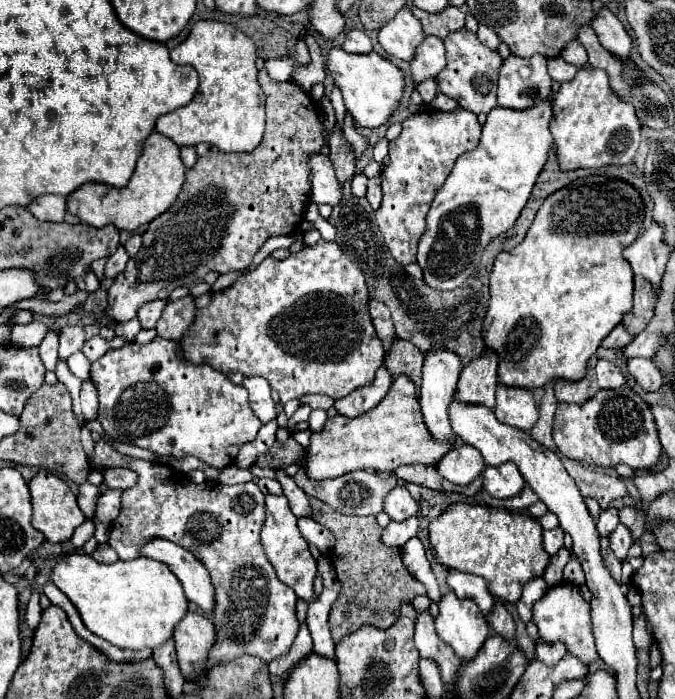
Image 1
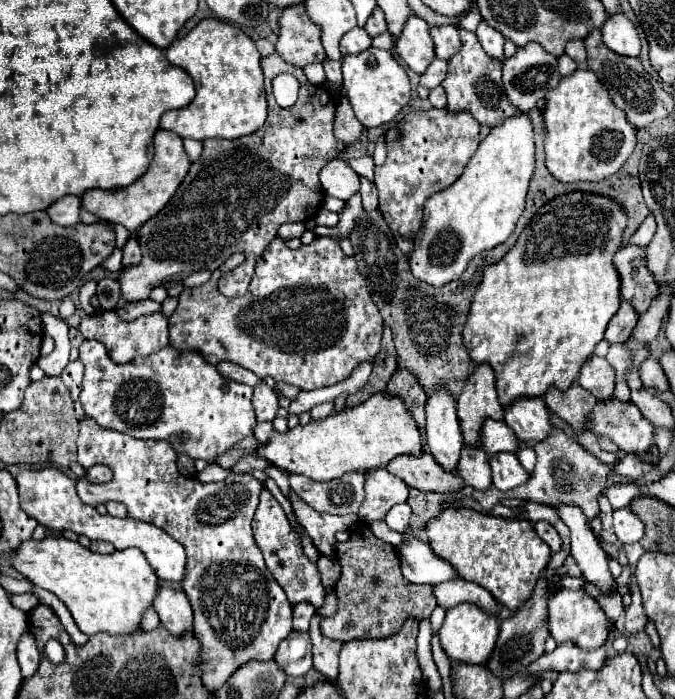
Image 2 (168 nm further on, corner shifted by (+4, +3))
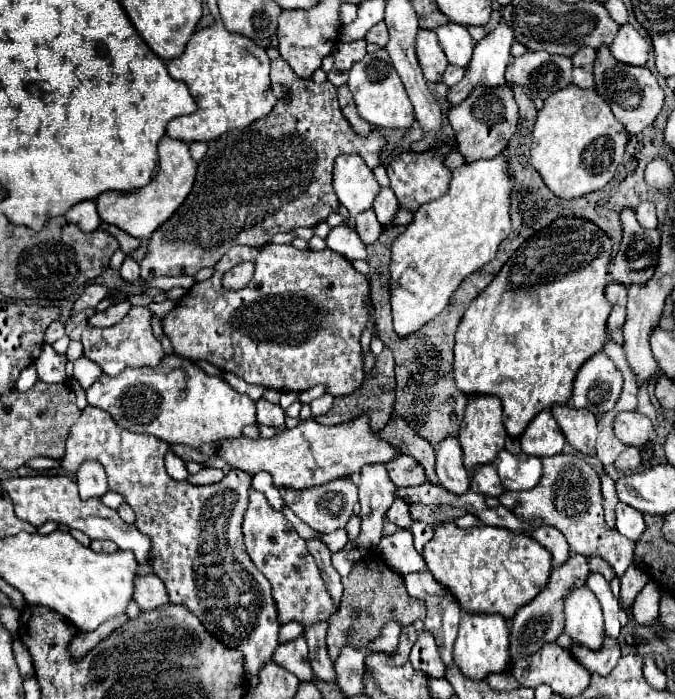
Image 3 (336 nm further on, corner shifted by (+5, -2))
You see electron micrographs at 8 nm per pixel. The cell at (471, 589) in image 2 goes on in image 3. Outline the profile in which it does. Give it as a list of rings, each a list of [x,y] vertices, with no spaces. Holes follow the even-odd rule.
[[[416,571],[412,575],[404,575],[404,587],[406,591],[416,597],[416,599],[424,599],[430,593],[448,593],[442,585],[436,585],[436,579],[432,579],[432,573],[426,571]]]

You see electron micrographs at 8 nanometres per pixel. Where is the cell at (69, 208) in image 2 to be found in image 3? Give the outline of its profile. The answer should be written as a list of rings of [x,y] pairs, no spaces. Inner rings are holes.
[[[82,201],[78,205],[74,205],[68,213],[66,213],[66,219],[72,221],[74,225],[78,225],[82,231],[90,233],[90,231],[96,231],[100,229],[102,225],[102,219],[96,211],[96,203],[94,201]]]

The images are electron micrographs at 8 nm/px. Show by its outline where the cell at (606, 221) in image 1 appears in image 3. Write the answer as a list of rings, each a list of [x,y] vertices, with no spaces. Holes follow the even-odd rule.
[[[578,217],[576,219],[558,219],[548,229],[544,229],[542,233],[538,233],[536,237],[524,241],[522,247],[504,263],[504,267],[500,269],[500,273],[496,275],[496,279],[466,309],[466,313],[464,313],[464,317],[462,317],[460,325],[458,325],[458,331],[456,331],[454,383],[468,397],[472,397],[472,395],[496,395],[496,397],[500,397],[502,407],[504,407],[504,427],[506,427],[506,433],[512,439],[518,439],[518,435],[524,433],[524,429],[538,415],[538,411],[550,409],[552,405],[564,405],[564,403],[568,403],[568,399],[572,397],[572,383],[574,383],[574,377],[576,377],[578,369],[594,353],[598,353],[604,347],[604,343],[608,341],[606,319],[608,319],[612,307],[610,307],[610,303],[604,297],[604,287],[608,283],[610,251],[612,251],[612,241],[594,223],[588,223],[588,221],[578,219]]]

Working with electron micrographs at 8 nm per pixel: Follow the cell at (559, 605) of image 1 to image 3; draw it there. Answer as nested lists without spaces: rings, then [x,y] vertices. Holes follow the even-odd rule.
[[[584,585],[566,597],[566,633],[580,645],[596,649],[604,639],[604,619],[596,595]]]

